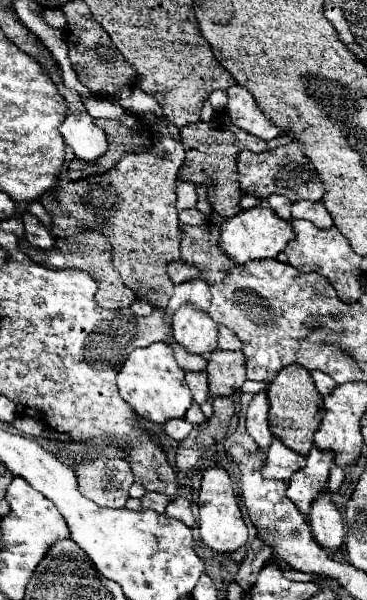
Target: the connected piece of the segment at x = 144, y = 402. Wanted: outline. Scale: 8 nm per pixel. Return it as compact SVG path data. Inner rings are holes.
M151 343L149 347L141 347L141 349L135 349L129 359L125 361L125 365L121 367L119 375L117 375L117 385L119 385L119 393L121 397L135 409L135 413L151 423L165 423L169 419L183 419L187 409L191 407L193 403L193 397L191 397L191 391L187 389L187 383L185 383L185 371L177 365L175 357L173 357L173 349L165 343Z

